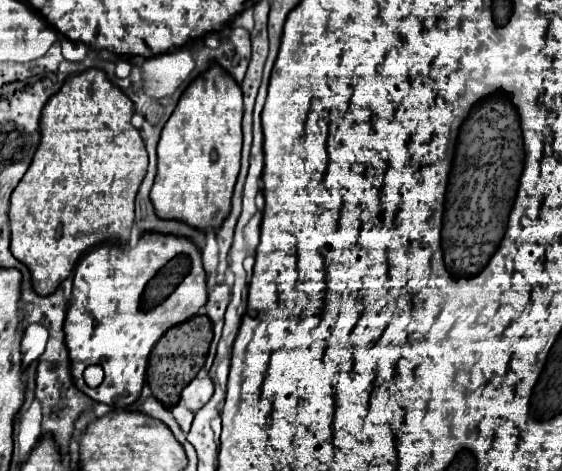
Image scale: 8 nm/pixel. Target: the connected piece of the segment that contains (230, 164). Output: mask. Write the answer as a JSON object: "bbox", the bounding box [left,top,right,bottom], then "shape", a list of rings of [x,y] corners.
{"bbox":[150,64,242,228],"shape":[[[210,64],[180,96],[172,116],[168,118],[160,142],[158,142],[158,174],[150,192],[152,204],[160,218],[184,220],[194,228],[218,228],[230,212],[230,200],[240,172],[240,150],[242,150],[242,88],[240,84],[220,66]]]}

